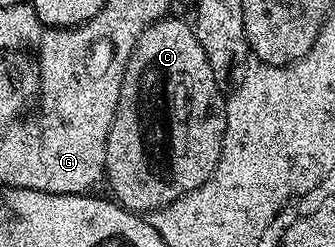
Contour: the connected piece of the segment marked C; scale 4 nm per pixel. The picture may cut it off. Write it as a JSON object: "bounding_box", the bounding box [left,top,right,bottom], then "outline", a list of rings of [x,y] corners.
{"bounding_box":[105,17,227,213],"outline":[[[164,17],[158,19],[157,22],[153,25],[149,25],[145,29],[145,33],[141,33],[141,37],[137,41],[137,45],[129,57],[127,68],[123,74],[121,97],[117,101],[117,109],[113,117],[113,125],[109,129],[107,148],[105,149],[105,165],[107,166],[105,172],[106,186],[111,186],[112,193],[110,192],[110,194],[113,196],[114,202],[118,203],[120,207],[124,207],[125,210],[136,213],[159,211],[165,205],[177,201],[185,193],[189,193],[193,189],[205,185],[205,181],[209,181],[209,177],[213,173],[213,169],[221,157],[221,149],[225,141],[227,101],[225,98],[225,91],[219,88],[219,83],[221,83],[220,76],[213,73],[213,65],[209,65],[209,57],[205,57],[205,49],[201,45],[201,41],[197,41],[194,26],[192,26],[188,20],[186,23],[183,19],[171,18],[172,17]]]}

